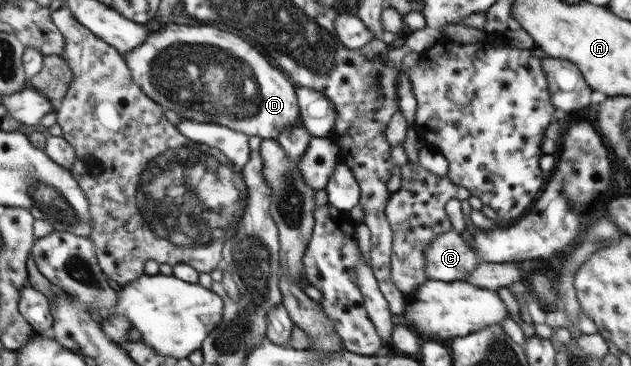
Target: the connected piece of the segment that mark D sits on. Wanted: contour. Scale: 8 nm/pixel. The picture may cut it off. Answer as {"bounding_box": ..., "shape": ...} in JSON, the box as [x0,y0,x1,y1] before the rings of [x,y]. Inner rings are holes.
{"bounding_box":[126,22,301,139],"shape":[[[171,22],[159,25],[159,31],[153,32],[147,41],[128,52],[126,57],[131,77],[143,92],[167,111],[179,113],[183,119],[199,117],[199,121],[211,121],[211,117],[215,117],[216,124],[243,132],[249,137],[259,136],[261,139],[277,139],[279,132],[283,132],[285,127],[295,124],[301,126],[301,111],[297,107],[295,87],[285,77],[285,71],[275,69],[263,55],[259,55],[259,51],[249,40],[245,41],[233,33],[208,25],[191,27]]]}

